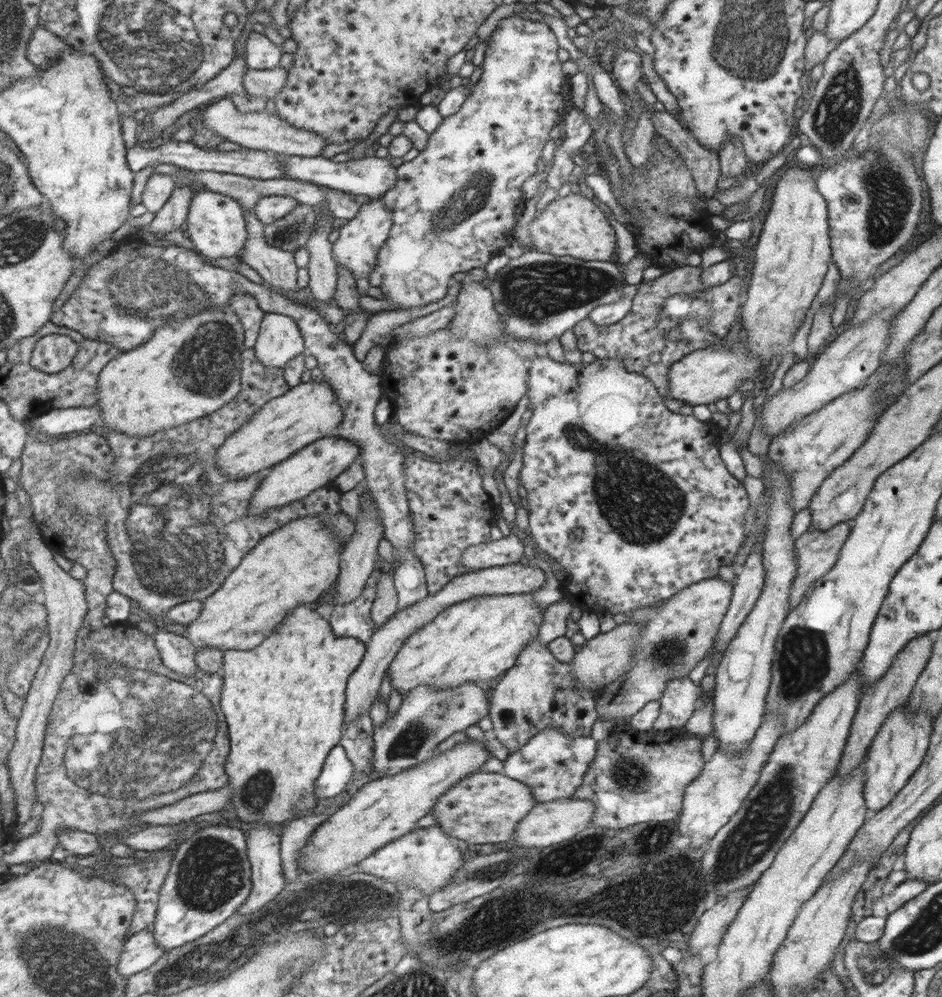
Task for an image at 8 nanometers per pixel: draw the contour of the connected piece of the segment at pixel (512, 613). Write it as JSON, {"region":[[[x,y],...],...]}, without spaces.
{"region":[[[530,593],[481,595],[445,607],[423,627],[415,629],[403,644],[389,664],[387,676],[391,689],[405,697],[415,687],[429,689],[453,689],[463,683],[486,683],[514,667],[515,660],[523,652],[527,642],[538,636],[543,608],[538,608]]]}

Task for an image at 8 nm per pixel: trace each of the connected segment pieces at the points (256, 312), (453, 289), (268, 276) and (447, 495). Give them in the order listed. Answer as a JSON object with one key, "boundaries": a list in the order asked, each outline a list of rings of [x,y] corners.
{"boundaries":[[[[235,293],[230,304],[246,330],[247,348],[254,348],[266,313],[259,308],[259,301],[251,293]]],[[[452,282],[448,285],[447,290],[445,290],[445,296],[441,300],[429,302],[429,304],[425,304],[425,306],[419,308],[379,311],[370,314],[366,320],[367,324],[365,324],[361,336],[359,336],[359,340],[352,344],[355,358],[362,362],[365,353],[376,343],[377,337],[384,336],[384,334],[387,334],[387,332],[399,325],[421,318],[421,316],[427,316],[427,314],[431,314],[431,312],[440,310],[443,306],[450,304],[456,298],[460,288],[460,282]]],[[[244,212],[248,224],[248,242],[244,249],[242,260],[253,268],[264,280],[266,285],[276,291],[299,290],[297,286],[297,270],[293,252],[283,252],[281,249],[267,243],[265,235],[266,224],[259,221],[255,212]]],[[[407,451],[403,464],[403,488],[413,529],[412,553],[422,564],[426,592],[435,594],[451,579],[471,571],[464,567],[463,552],[467,547],[490,541],[489,528],[493,522],[493,506],[491,502],[487,502],[487,494],[481,488],[477,466],[463,458],[435,461]]]]}

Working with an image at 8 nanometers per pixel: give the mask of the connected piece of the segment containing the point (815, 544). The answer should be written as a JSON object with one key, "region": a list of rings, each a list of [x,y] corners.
{"region":[[[843,521],[831,529],[806,532],[795,541],[796,572],[788,596],[788,610],[801,600],[812,582],[820,579],[835,564],[850,527],[850,521]]]}

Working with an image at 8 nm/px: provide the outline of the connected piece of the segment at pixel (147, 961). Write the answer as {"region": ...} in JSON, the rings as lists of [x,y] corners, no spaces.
{"region":[[[152,928],[141,929],[139,936],[130,937],[120,958],[120,973],[129,979],[130,976],[151,968],[166,953],[159,946],[158,940],[153,936]]]}

